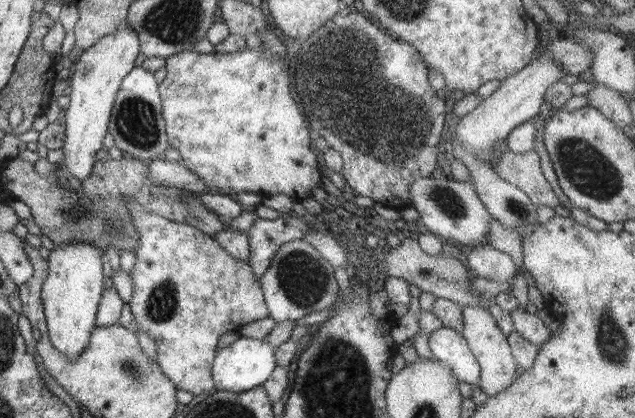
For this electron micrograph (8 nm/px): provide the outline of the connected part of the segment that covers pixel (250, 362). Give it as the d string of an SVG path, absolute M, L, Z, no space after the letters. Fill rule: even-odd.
M239 337L231 345L217 349L211 367L212 391L239 393L259 387L269 379L270 373L275 369L273 351L274 349L263 340L249 339L249 337Z

